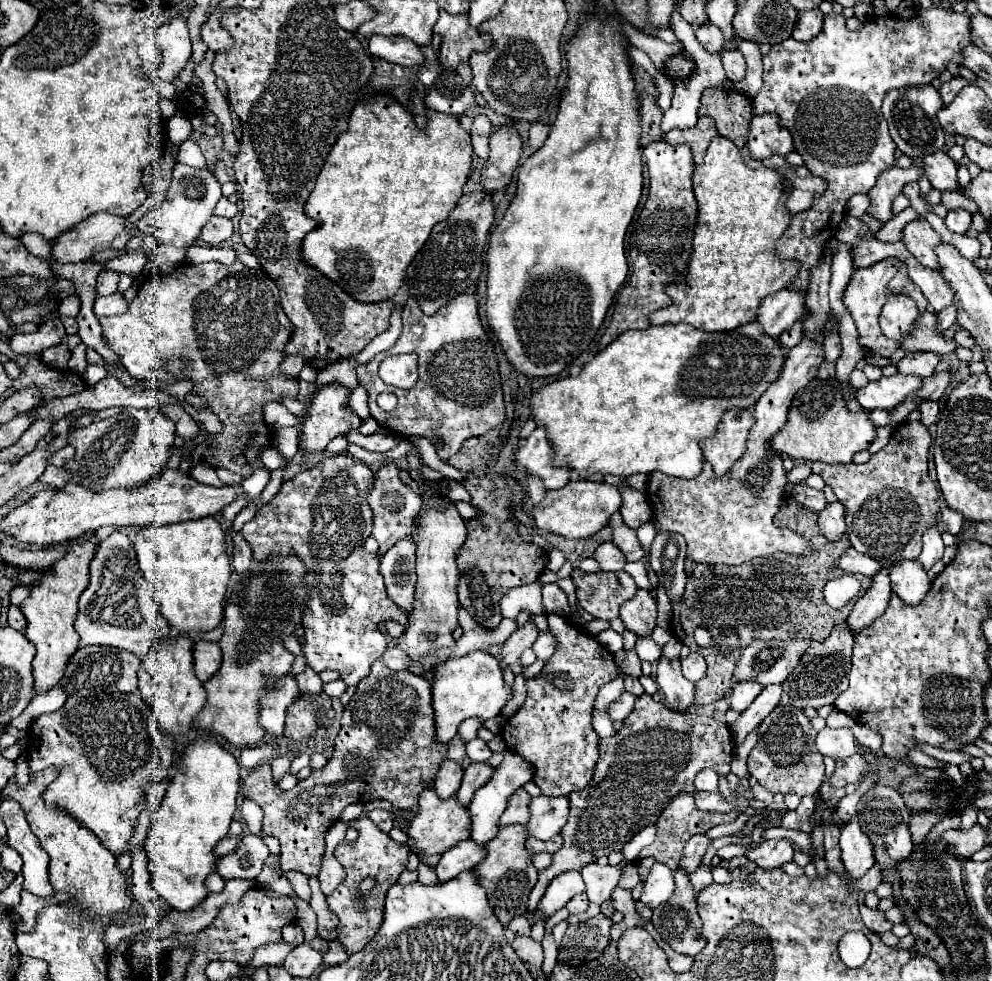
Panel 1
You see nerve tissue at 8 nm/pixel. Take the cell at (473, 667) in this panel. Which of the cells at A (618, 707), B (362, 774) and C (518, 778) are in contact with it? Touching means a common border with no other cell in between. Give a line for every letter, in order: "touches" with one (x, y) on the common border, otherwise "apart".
A: apart
B: touches (434, 716)
C: apart

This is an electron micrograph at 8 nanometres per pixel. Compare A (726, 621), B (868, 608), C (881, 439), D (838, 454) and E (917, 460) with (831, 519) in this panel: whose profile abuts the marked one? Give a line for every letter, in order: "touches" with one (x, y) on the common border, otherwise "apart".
A: touches (823, 533)
B: apart
C: apart
D: apart
E: touches (844, 515)

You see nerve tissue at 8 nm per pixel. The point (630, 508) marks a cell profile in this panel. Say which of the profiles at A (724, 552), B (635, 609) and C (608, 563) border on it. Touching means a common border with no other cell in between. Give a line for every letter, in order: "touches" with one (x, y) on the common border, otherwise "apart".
A: touches (649, 503)
B: apart
C: apart

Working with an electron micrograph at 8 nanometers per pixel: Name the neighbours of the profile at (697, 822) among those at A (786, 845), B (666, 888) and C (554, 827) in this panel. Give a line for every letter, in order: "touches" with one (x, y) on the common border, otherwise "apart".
A: apart
B: touches (665, 864)
C: apart

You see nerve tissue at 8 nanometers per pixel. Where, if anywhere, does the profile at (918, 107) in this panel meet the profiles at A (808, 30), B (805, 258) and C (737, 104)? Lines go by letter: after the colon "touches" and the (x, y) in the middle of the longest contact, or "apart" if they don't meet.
A: apart
B: touches (883, 115)
C: apart

